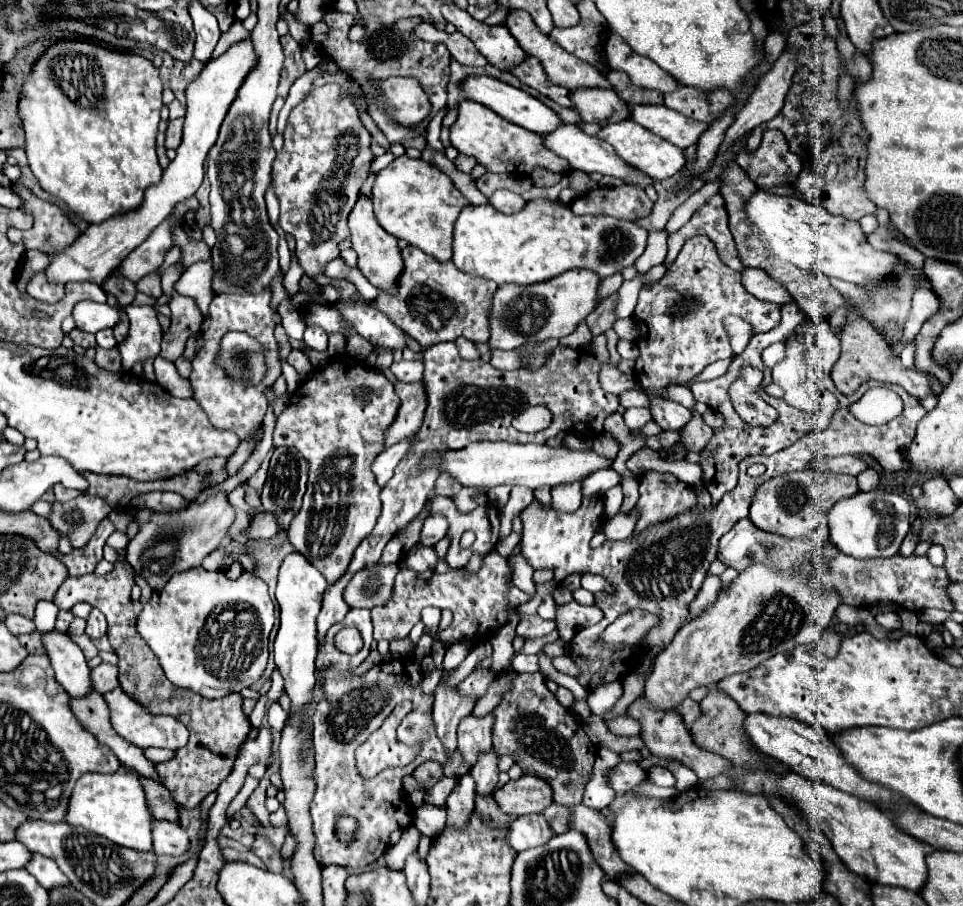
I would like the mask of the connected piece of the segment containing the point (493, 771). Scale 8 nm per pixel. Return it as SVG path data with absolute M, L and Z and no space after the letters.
M490 749L488 753L484 753L484 757L480 757L480 761L476 761L476 765L472 767L470 775L476 781L476 791L482 795L488 795L496 781L498 781L498 753L494 749Z

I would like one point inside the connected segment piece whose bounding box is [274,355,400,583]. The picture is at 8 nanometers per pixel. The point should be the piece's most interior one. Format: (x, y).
(337, 422)

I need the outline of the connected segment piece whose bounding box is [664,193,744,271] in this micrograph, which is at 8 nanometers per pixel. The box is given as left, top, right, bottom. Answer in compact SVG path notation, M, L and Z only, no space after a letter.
M720 193L714 195L706 205L702 205L682 229L678 229L668 237L668 253L664 265L670 267L676 255L680 253L684 241L696 235L704 235L716 245L716 251L724 261L724 265L728 265L734 271L744 269L738 255L734 255L734 237L728 229L728 213L724 209L724 197L720 197Z

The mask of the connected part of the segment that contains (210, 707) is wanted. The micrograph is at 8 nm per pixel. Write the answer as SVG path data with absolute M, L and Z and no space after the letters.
M118 559L114 571L102 577L94 573L82 577L68 577L64 585L58 589L54 603L58 605L58 609L70 609L78 601L98 607L108 619L108 639L120 659L118 663L120 687L148 711L172 715L188 727L190 731L188 745L184 749L178 749L172 761L158 763L156 769L164 779L162 783L168 787L168 791L172 793L174 801L180 807L196 807L208 793L216 791L218 785L230 775L234 761L238 757L238 749L246 741L252 725L248 717L242 713L240 693L232 693L222 699L210 701L190 689L174 687L164 677L158 657L152 653L152 649L148 649L148 643L144 643L140 633L136 633L136 621L138 615L142 613L142 603L132 601L130 597L132 587L134 587L132 567L128 565L126 559Z

